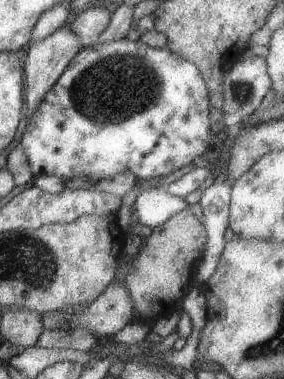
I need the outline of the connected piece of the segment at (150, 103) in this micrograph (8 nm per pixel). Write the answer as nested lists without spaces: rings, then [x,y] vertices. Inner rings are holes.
[[[127,38],[121,40],[113,40],[109,44],[93,44],[93,46],[83,47],[69,63],[69,66],[61,73],[61,76],[56,80],[55,86],[50,88],[43,96],[37,112],[33,112],[31,120],[27,122],[23,134],[19,137],[21,148],[29,160],[31,166],[31,174],[37,179],[40,176],[51,176],[55,174],[63,181],[71,180],[75,176],[86,176],[93,180],[105,180],[112,178],[116,174],[129,171],[134,174],[136,180],[151,180],[160,178],[160,176],[168,176],[174,174],[179,168],[193,163],[193,160],[201,154],[209,150],[214,150],[217,138],[211,132],[210,118],[211,98],[208,88],[201,71],[193,62],[179,58],[175,52],[171,52],[166,48],[151,48],[143,42],[131,41]]]

